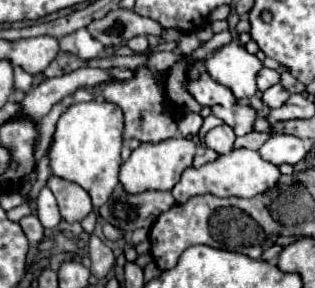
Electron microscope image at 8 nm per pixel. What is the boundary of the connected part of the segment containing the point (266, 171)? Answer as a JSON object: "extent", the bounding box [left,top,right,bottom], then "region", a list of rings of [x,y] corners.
{"extent":[171,148,281,204],"region":[[[235,148],[227,154],[217,156],[213,162],[203,164],[201,168],[191,166],[189,170],[185,170],[181,180],[175,184],[175,188],[171,192],[173,192],[173,196],[179,204],[187,202],[189,198],[199,196],[199,194],[213,194],[213,196],[219,196],[219,198],[227,198],[227,196],[253,198],[253,196],[273,188],[277,184],[279,176],[281,176],[279,168],[271,162],[265,162],[259,152],[247,150],[247,148]]]}

